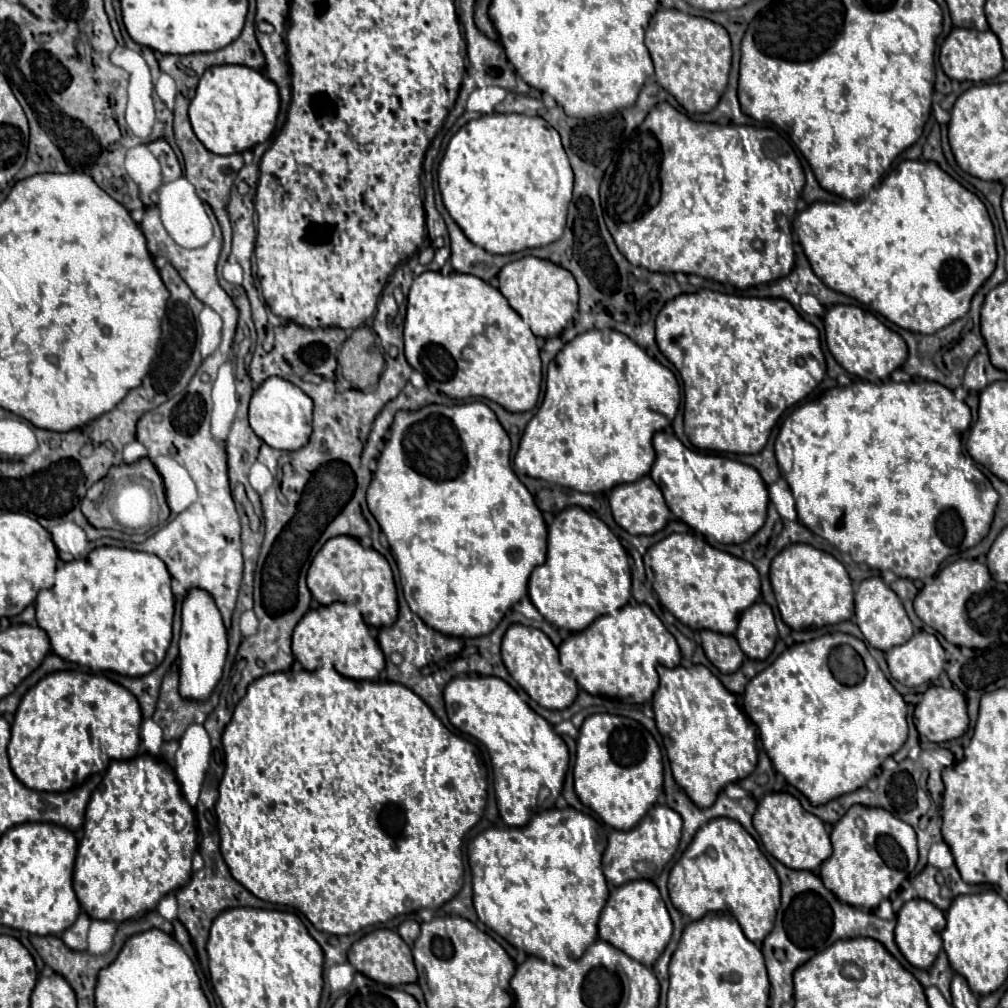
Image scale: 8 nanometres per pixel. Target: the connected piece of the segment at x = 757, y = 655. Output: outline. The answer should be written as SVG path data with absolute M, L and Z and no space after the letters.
M757 602L745 610L735 638L751 660L765 660L777 640L777 626L771 608L765 602Z

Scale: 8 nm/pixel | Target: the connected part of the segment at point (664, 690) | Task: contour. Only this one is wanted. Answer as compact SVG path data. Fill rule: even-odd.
M703 664L691 668L659 666L657 672L661 682L653 694L653 712L673 778L697 806L713 806L713 798L727 784L739 782L755 770L757 726Z

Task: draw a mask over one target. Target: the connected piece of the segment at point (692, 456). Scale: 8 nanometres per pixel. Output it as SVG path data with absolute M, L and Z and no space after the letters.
M657 432L653 436L653 448L657 458L649 476L661 486L673 516L689 528L719 544L741 544L765 524L769 492L753 466L725 456L689 450L673 432Z

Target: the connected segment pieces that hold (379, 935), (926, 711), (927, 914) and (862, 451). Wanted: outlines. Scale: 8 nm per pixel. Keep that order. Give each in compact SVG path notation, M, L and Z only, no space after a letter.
M377 927L361 940L357 940L349 950L349 962L357 968L357 972L387 986L417 982L417 970L413 964L411 948L403 942L403 938L397 932L391 929Z
M931 686L915 708L915 726L931 742L949 742L969 728L967 704L957 688Z
M909 900L903 904L903 908L897 914L897 926L895 926L895 942L901 950L901 954L907 958L907 962L919 970L929 968L939 950L941 950L941 930L945 928L945 916L937 906L925 900Z
M859 380L859 382L853 382L851 386L831 388L819 400L801 404L799 408L795 408L795 412L791 412L785 418L785 422L779 430L779 436L775 440L775 456L779 462L781 474L793 492L799 522L805 524L813 534L831 542L839 552L849 554L857 564L863 562L869 568L877 568L881 572L891 570L897 576L909 578L909 580L923 580L927 576L933 576L945 558L949 558L961 550L973 548L987 536L999 501L999 495L993 490L991 482L983 476L983 472L975 466L973 458L963 454L961 438L959 438L957 430L953 428L955 424L971 424L969 406L965 402L957 400L949 388L945 388L937 382L927 382L927 380L899 382L899 384L891 382L891 380L879 382L879 384Z

